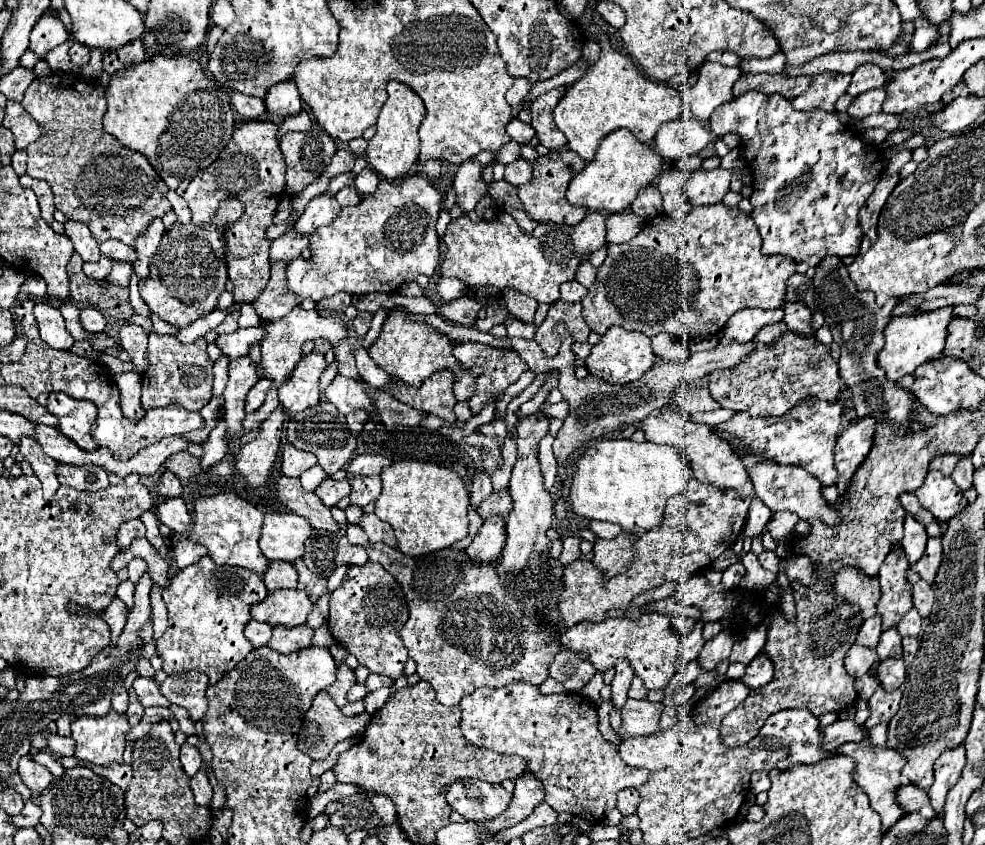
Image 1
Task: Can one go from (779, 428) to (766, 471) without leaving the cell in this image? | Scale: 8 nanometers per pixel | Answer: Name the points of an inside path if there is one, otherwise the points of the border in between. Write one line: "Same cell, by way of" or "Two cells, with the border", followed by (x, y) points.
Two cells, with the border (745, 449), (751, 449), (753, 452), (760, 453), (764, 461), (800, 466), (811, 472), (822, 485)

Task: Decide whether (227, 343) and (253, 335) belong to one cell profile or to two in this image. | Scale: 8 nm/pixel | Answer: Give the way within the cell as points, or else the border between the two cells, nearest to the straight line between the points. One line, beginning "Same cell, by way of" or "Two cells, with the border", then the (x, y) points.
Same cell, by way of (241, 344)

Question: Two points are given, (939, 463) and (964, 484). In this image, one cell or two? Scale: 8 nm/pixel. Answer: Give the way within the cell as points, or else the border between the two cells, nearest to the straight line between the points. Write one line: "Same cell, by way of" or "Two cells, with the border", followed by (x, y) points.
Two cells, with the border (951, 477), (951, 474), (957, 467), (958, 461), (965, 459), (967, 456)

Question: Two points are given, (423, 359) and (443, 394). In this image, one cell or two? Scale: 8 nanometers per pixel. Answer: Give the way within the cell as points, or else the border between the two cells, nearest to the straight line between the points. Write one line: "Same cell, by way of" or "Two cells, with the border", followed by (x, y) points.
Two cells, with the border (406, 384), (419, 387), (423, 380), (434, 375), (437, 370), (449, 369), (457, 375), (456, 382), (453, 384), (453, 392), (458, 401)

